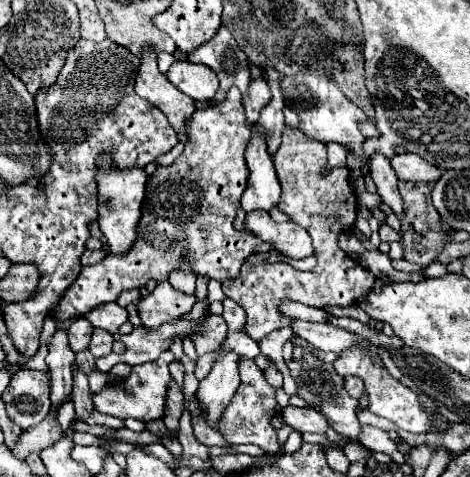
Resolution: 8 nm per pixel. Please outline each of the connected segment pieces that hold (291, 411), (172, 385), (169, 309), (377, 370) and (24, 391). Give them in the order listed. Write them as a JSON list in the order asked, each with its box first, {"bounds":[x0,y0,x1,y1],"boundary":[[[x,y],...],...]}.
[{"bounds":[282,406,328,434],"boundary":[[[286,406],[282,410],[282,418],[286,424],[294,426],[298,432],[316,432],[316,434],[326,434],[328,430],[328,420],[324,414],[320,414],[314,408],[296,408],[296,406]]]},{"bounds":[164,380,184,430],"boundary":[[[170,380],[166,399],[166,416],[164,416],[164,424],[174,430],[178,428],[178,418],[182,416],[184,410],[184,396],[182,388],[176,384],[176,380]]]},{"bounds":[138,282,196,328],"boundary":[[[160,282],[148,296],[144,296],[138,304],[138,312],[142,318],[142,324],[146,328],[158,328],[162,322],[176,320],[192,310],[196,304],[194,294],[180,294],[170,282]]]},{"bounds":[334,346,446,432],"boundary":[[[352,346],[344,352],[338,354],[338,358],[334,360],[334,370],[336,374],[348,378],[348,376],[358,376],[362,378],[364,386],[366,386],[366,396],[368,396],[368,410],[376,416],[382,416],[382,418],[388,418],[392,420],[398,428],[402,430],[408,430],[408,432],[430,432],[430,430],[444,430],[446,428],[446,422],[442,418],[438,418],[438,422],[434,424],[420,408],[418,404],[418,396],[416,392],[412,392],[408,386],[400,384],[400,380],[396,380],[388,370],[386,366],[378,364],[370,350],[360,350],[358,346]]]},{"bounds":[2,370,50,428],"boundary":[[[20,370],[2,392],[6,412],[20,428],[40,424],[50,410],[50,374],[38,370]]]}]

